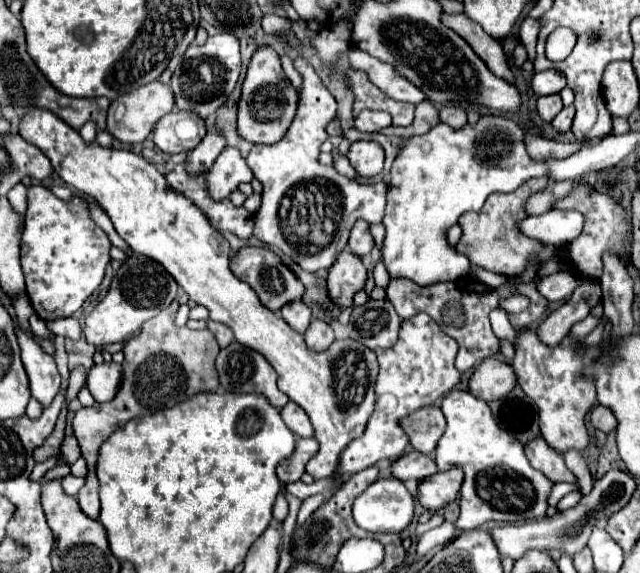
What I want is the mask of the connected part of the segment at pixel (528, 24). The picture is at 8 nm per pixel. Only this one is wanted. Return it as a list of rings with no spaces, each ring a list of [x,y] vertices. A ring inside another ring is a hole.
[[[524,19],[520,25],[520,39],[528,51],[528,61],[536,59],[536,37],[538,37],[538,19]]]

